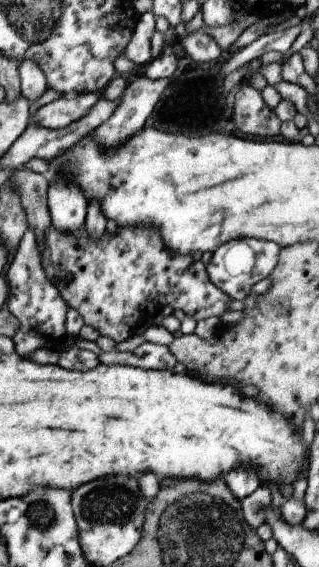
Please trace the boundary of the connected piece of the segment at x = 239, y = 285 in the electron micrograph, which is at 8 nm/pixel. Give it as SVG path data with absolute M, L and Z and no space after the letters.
M229 240L221 244L211 255L206 265L209 282L232 300L244 300L251 294L251 286L262 278L268 278L278 259L280 246L267 240Z

